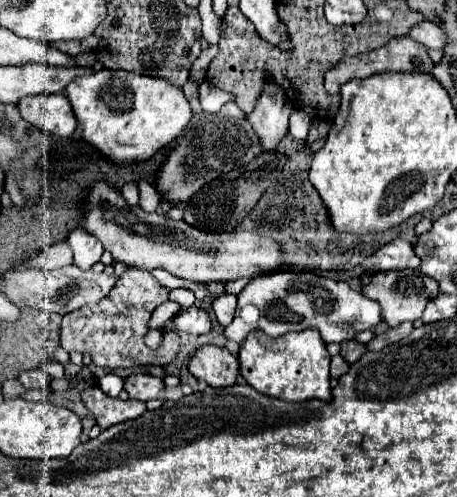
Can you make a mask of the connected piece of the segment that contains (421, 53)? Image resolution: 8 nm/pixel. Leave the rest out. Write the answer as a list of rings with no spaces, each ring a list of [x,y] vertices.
[[[396,37],[396,39],[390,39],[384,47],[378,47],[370,53],[360,53],[360,55],[354,55],[354,57],[342,57],[342,63],[338,63],[334,69],[328,69],[326,75],[324,75],[324,87],[330,95],[336,95],[338,93],[338,87],[354,77],[368,77],[372,73],[380,73],[380,71],[426,71],[430,73],[434,67],[434,63],[430,61],[428,53],[426,53],[426,47],[420,45],[418,41],[410,39],[410,37]]]

